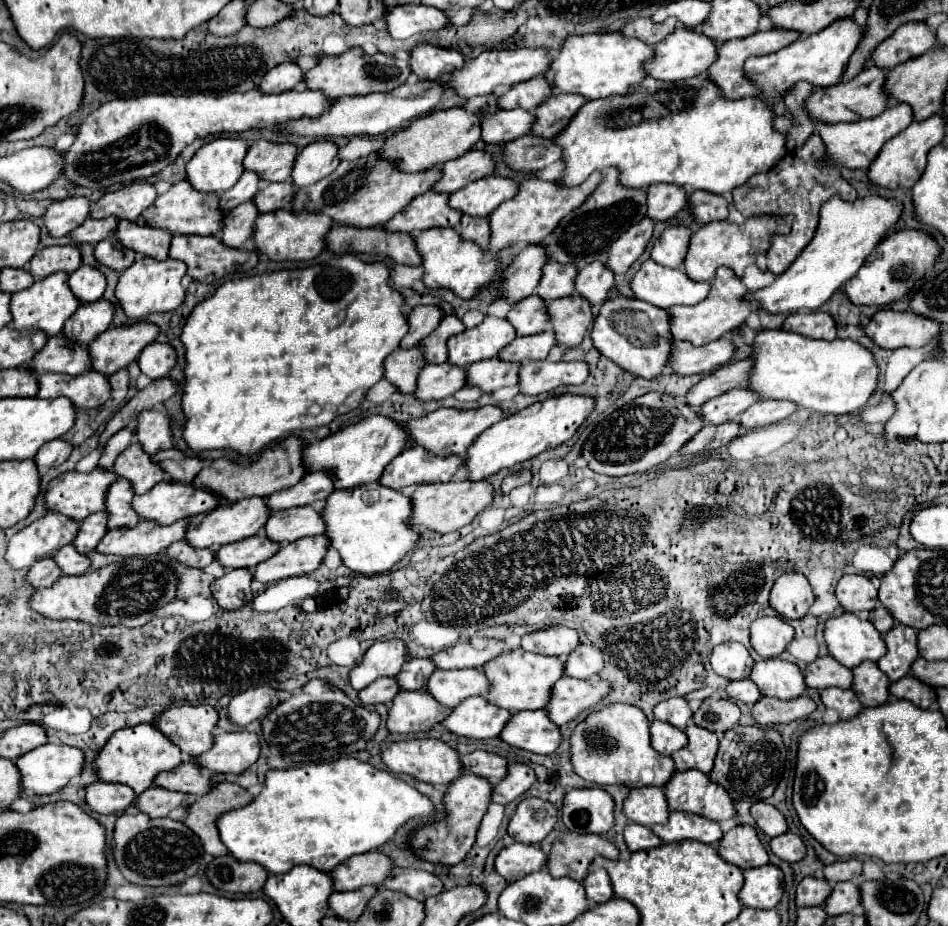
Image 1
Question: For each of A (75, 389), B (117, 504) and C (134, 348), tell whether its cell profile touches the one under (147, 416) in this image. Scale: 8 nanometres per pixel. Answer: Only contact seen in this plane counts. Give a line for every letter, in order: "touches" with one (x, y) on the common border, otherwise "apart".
A: apart
B: apart
C: apart

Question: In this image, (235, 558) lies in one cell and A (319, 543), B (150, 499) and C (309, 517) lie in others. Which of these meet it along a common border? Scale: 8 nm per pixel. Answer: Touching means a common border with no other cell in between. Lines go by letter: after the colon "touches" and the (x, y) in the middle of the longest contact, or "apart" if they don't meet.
A: touches (269, 558)
B: apart
C: touches (271, 539)

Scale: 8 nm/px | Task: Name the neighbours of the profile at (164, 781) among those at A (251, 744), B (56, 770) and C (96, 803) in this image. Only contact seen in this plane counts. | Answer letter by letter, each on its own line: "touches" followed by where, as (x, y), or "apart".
A: touches (200, 767)
B: apart
C: apart

